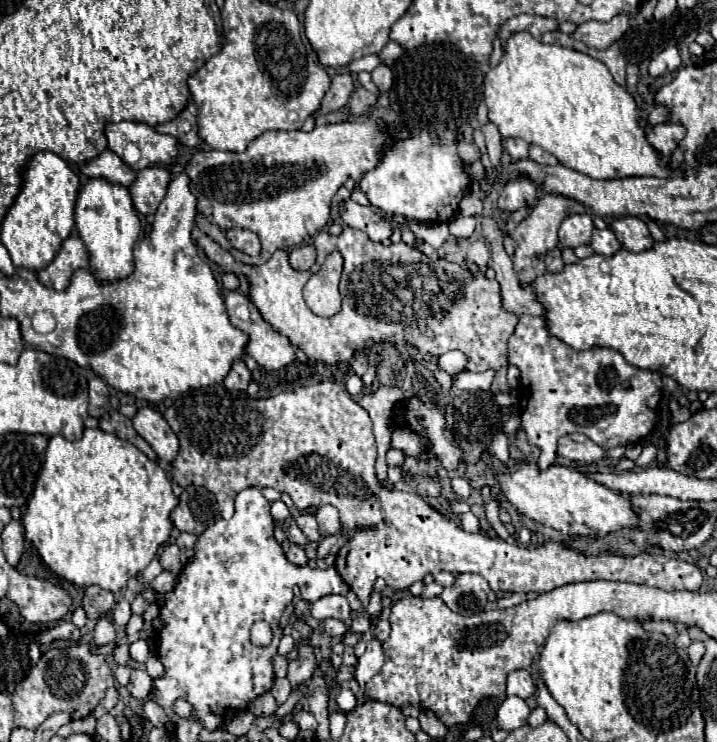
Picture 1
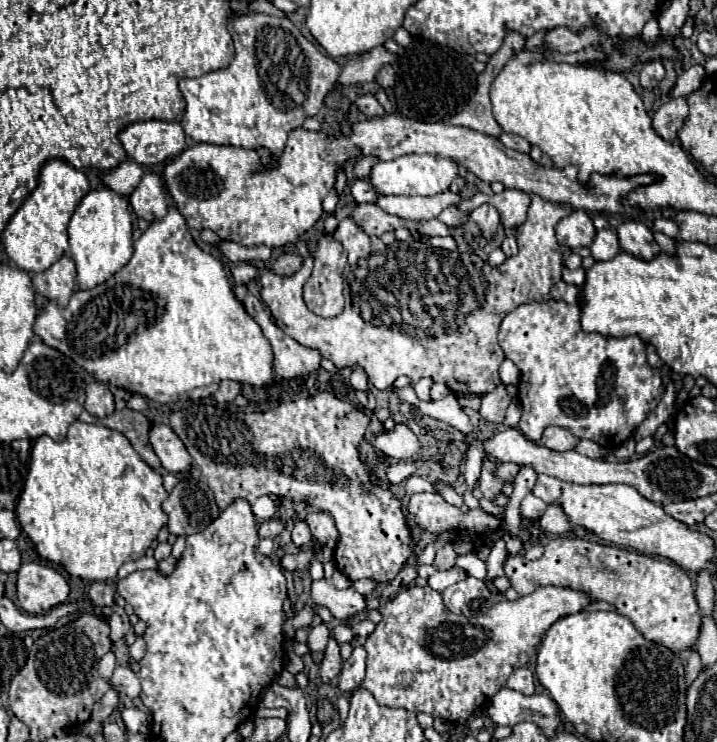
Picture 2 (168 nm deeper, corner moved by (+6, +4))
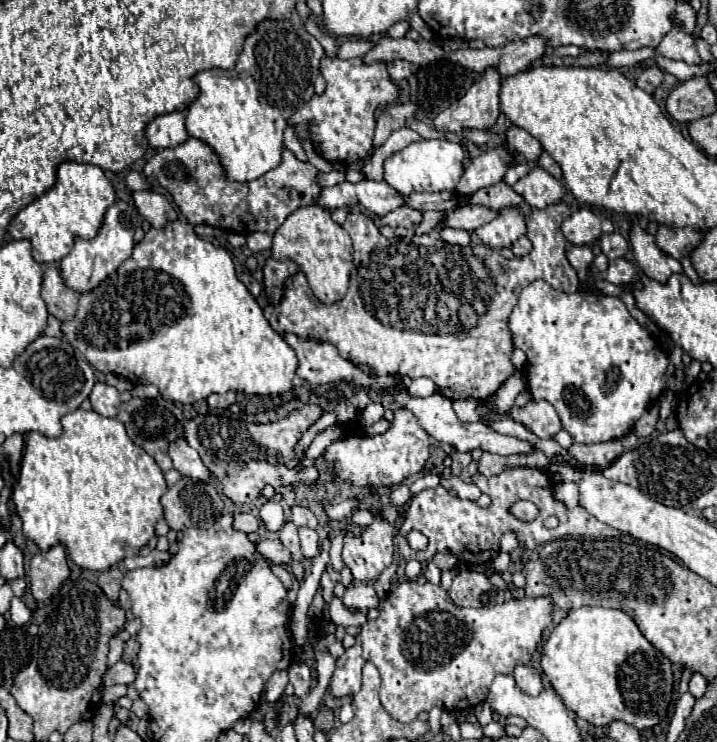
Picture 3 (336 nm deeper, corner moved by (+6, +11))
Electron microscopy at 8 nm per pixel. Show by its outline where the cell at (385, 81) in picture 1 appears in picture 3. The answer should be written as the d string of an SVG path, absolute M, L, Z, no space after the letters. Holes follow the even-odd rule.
M389 61L387 71L393 81L401 81L411 75L411 63L409 61Z

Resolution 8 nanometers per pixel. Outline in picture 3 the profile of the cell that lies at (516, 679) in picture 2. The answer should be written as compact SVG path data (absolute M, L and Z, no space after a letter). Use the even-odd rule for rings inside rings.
M519 665L519 667L515 667L513 677L515 677L517 685L519 685L527 695L539 695L539 693L543 691L543 679L541 679L541 673L535 671L533 667Z

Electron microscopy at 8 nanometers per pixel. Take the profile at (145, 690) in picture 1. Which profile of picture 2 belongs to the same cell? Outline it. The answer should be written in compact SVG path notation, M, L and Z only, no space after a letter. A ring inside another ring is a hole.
M117 666L117 668L115 668L113 678L111 678L111 686L113 686L117 692L127 694L129 698L139 696L139 692L141 692L139 676L137 676L129 666Z

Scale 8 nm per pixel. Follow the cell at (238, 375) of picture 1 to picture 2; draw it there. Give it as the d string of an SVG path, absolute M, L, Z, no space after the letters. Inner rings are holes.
M223 380L219 384L219 390L213 394L213 398L217 402L233 402L235 396L241 392L241 384L233 382L233 380Z

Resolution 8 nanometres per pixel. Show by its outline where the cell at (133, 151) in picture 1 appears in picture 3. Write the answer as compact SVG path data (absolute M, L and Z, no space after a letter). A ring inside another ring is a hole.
M179 111L159 115L147 125L147 139L153 149L177 147L187 137L189 135L185 131L185 115Z

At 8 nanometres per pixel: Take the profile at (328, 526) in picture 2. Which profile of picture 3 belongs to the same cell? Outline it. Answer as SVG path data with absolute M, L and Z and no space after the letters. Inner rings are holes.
M293 505L291 507L291 523L295 527L309 527L309 529L315 529L317 527L315 515L307 507L299 507L299 505Z

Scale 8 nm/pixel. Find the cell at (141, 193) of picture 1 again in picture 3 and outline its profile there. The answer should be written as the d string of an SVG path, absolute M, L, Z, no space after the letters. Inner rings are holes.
M137 191L137 193L133 193L133 201L137 205L139 215L143 219L147 219L151 223L151 227L155 227L155 229L161 229L169 221L177 219L177 211L173 209L173 205L159 193Z

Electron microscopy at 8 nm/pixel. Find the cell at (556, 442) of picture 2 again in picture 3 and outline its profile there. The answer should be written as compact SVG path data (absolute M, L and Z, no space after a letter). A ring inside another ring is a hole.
M529 401L525 407L513 407L509 417L513 421L523 423L529 431L533 431L541 439L551 439L557 431L561 431L561 421L557 411L549 401Z

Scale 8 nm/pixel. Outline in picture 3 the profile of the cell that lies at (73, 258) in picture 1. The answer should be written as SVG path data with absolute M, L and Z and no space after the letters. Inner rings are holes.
M51 263L43 275L43 301L47 303L49 313L59 321L71 321L77 313L77 295L65 287L65 281L59 275L59 265Z

